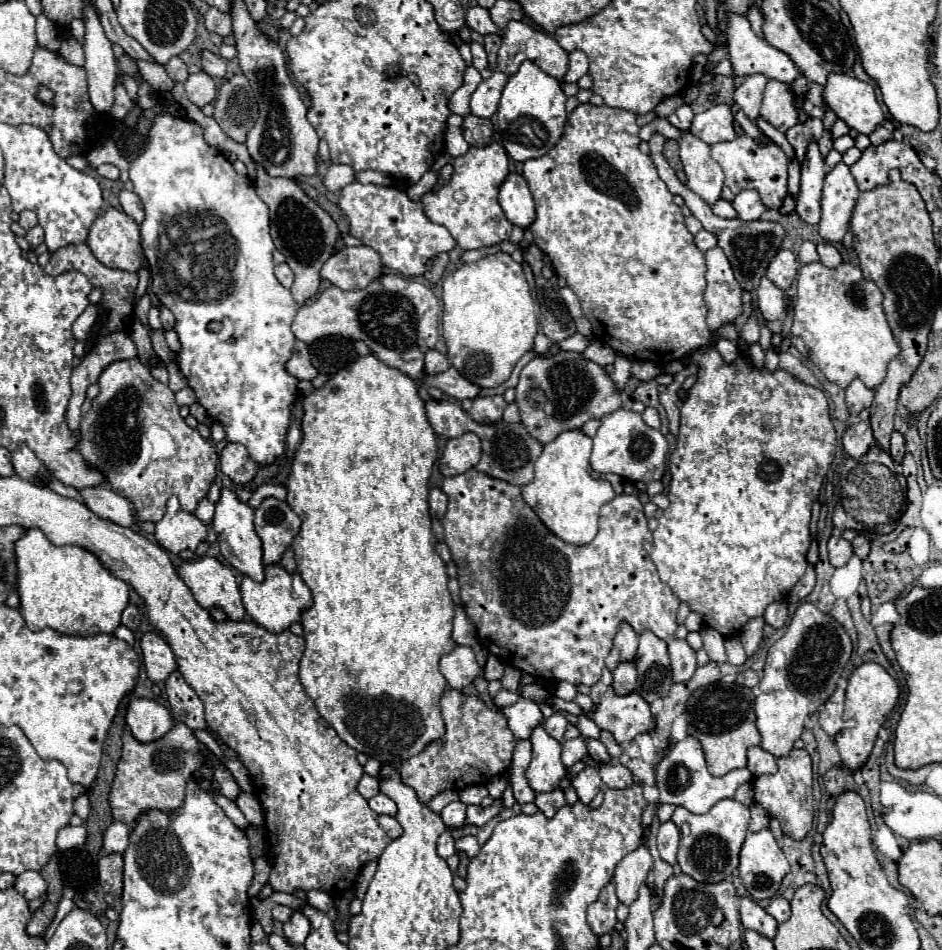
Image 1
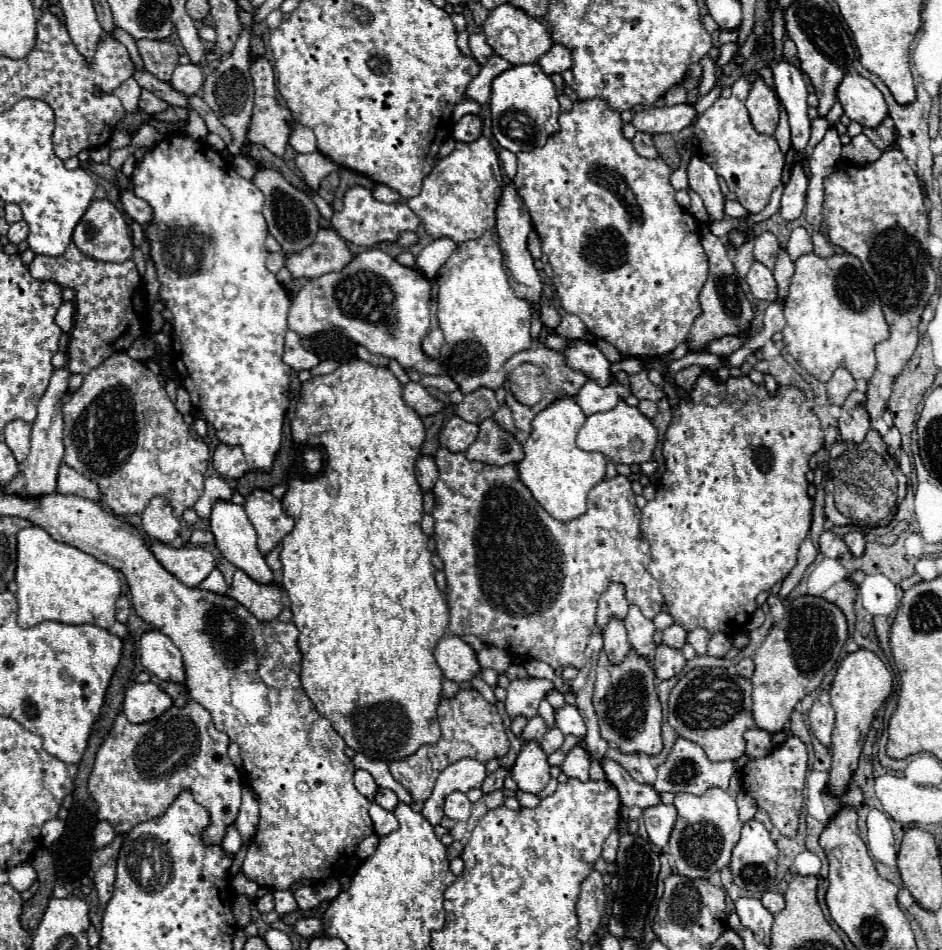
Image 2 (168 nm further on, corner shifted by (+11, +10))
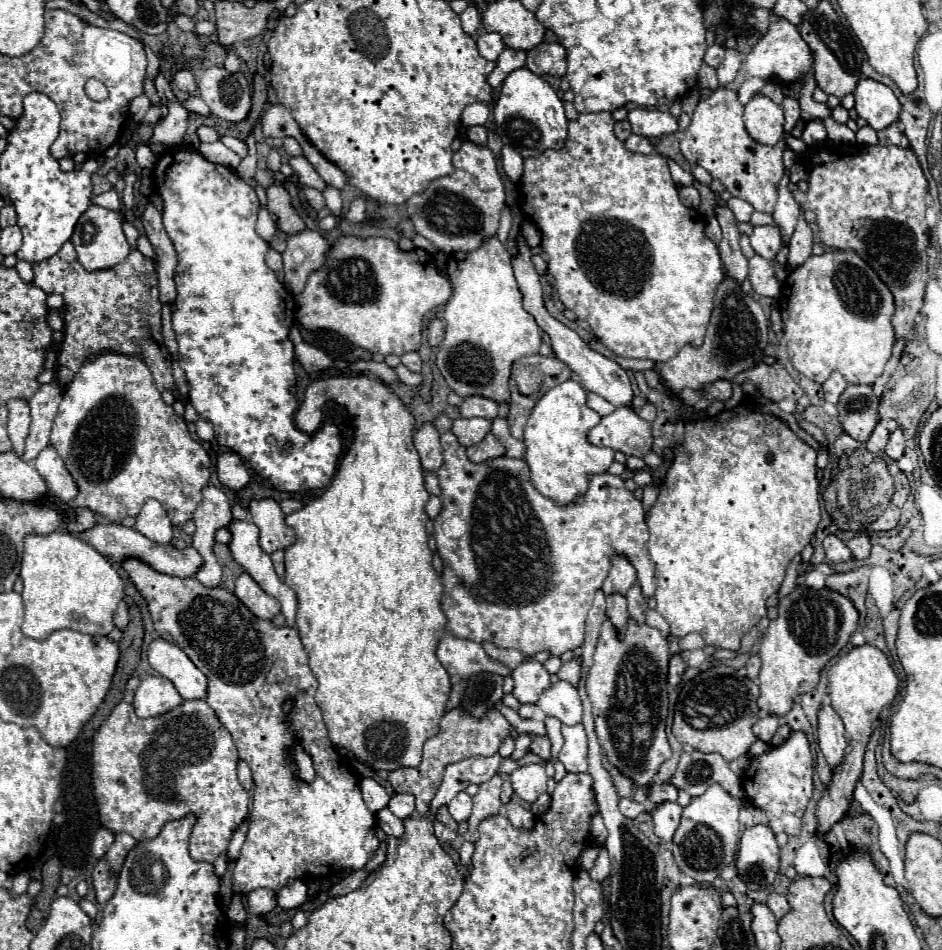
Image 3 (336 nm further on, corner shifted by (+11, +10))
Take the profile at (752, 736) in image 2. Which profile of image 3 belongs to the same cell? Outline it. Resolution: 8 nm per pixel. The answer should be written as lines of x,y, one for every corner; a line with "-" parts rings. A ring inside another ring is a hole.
762,714
760,718
758,718
758,722
754,724
754,734
756,734
756,738
758,740
762,740
762,742
770,742
772,740
772,736
776,734
776,730
778,730
778,726
780,726
780,720
778,720
778,716
770,716
770,714

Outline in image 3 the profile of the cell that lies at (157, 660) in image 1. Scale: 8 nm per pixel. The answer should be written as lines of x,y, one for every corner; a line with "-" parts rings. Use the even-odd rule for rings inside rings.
156,638
148,646
150,666
168,678
182,700
206,698
206,676
192,664
192,660
174,644

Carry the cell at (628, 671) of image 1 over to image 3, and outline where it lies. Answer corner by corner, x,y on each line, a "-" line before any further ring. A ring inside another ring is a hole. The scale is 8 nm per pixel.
620,594
606,596
606,616
612,620
612,626
616,628
616,634
622,638
624,628
628,626
628,612
626,612
626,598

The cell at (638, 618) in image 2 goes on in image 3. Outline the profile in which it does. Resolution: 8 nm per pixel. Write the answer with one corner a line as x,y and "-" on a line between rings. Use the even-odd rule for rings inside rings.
632,586
630,592
626,594
626,602
628,602
628,614
632,620
636,620
636,624
644,624
646,620
646,612
648,612
648,604
644,600
644,596
640,594
640,586

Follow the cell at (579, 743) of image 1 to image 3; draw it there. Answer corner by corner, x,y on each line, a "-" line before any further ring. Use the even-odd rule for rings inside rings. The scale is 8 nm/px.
534,736
530,750
540,758
550,758
550,740
548,736

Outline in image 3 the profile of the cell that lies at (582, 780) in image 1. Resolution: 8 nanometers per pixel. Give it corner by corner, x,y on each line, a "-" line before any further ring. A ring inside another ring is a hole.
582,724
576,726
562,726
564,746
560,750
560,762
566,766
568,772
588,772
588,742

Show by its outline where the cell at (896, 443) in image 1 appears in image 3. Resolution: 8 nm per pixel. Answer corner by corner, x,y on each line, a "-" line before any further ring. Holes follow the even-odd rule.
894,430
890,434
890,440
888,440
888,446
886,446
886,456
890,456
892,460
898,460
904,452
904,436
902,436
902,430

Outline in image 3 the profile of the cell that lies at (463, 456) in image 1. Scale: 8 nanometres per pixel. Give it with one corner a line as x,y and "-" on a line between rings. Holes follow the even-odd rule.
456,418
452,424
452,434
464,448
478,444
488,432
490,420
486,418

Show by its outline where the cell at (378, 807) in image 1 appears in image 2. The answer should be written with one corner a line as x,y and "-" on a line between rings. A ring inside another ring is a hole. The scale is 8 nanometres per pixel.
378,790
378,794
376,794
376,804
380,804
382,808
386,808
386,810
396,810
396,806
398,806
398,796
392,792
392,790

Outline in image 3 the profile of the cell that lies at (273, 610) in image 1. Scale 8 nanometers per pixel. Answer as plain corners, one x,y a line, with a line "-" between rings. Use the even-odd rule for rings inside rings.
242,572
236,578
236,590
234,594
242,600
242,604
258,618
266,618
272,620
278,612
280,612
280,602
272,596
268,596
250,574

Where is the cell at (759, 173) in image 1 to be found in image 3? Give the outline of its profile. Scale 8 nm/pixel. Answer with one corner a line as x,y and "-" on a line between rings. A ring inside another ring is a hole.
718,88
710,98
698,102
692,114
692,124
680,138
680,150
688,162
706,168
712,178
718,178
732,196
746,200
758,212
772,214
778,184
786,170
782,162
784,150
754,142
744,128
742,112
744,106
740,104
738,94
728,88

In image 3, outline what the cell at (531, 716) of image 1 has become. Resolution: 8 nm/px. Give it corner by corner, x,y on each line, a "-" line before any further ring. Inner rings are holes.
524,660
512,672
512,678
514,678
512,694
520,704
536,704
536,700
540,698
540,692
544,692
544,688
552,684
550,674
544,670
540,662
534,662
534,660

